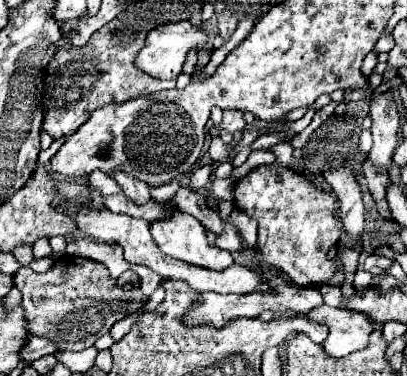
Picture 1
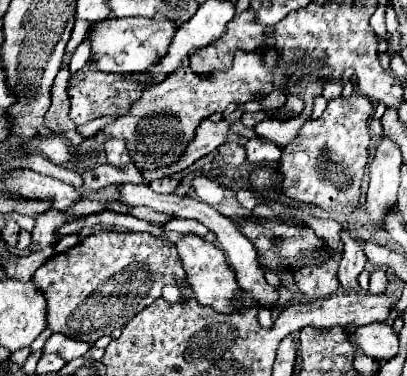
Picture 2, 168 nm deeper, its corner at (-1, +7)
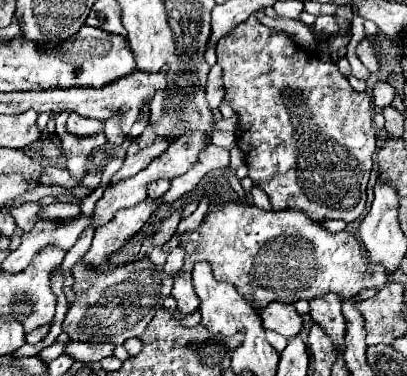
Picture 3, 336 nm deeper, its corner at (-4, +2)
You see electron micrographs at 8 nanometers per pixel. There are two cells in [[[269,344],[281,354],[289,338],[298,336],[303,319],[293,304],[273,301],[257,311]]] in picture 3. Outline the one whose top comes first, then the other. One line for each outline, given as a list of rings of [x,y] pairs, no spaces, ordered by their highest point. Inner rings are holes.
[[[273,301],[257,311],[264,329],[271,330],[289,338],[298,336],[302,330],[303,319],[293,304]]]
[[[266,330],[266,338],[269,344],[280,354],[288,342],[287,338],[283,337],[283,335],[279,335],[279,333],[271,330]]]

